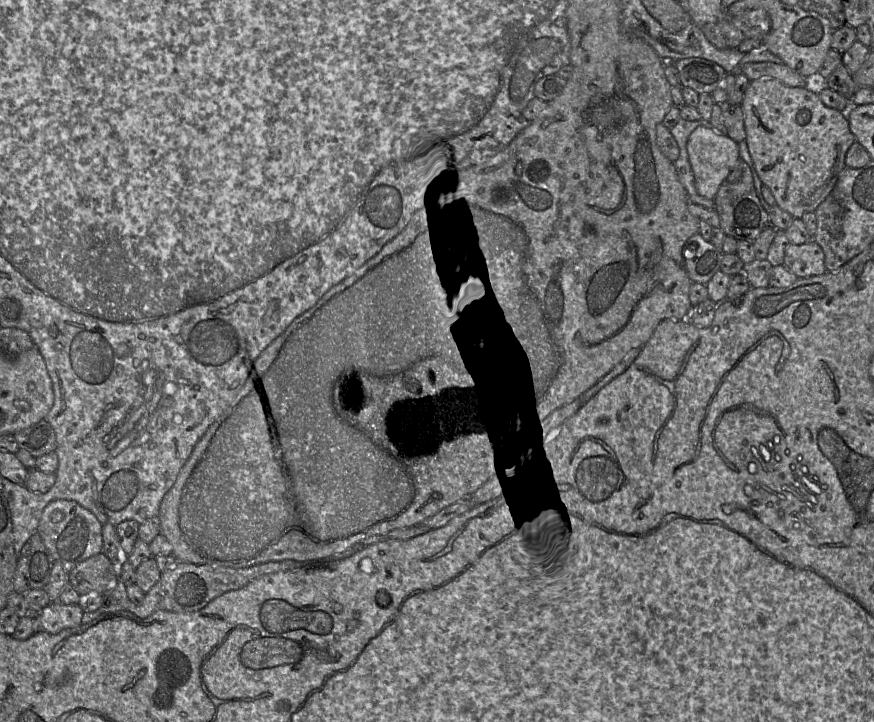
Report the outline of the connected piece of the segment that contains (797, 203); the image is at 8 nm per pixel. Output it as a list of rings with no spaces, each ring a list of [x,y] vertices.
[[[762,77],[749,82],[740,104],[745,142],[756,173],[771,191],[776,206],[794,219],[815,212],[827,198],[846,167],[848,149],[856,141],[847,112],[825,106],[818,97],[820,87],[814,80],[807,80],[805,87],[790,87]]]

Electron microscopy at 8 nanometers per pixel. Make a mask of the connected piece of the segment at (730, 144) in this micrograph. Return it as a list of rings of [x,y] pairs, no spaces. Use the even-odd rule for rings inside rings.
[[[703,125],[689,136],[687,150],[697,193],[714,201],[722,182],[740,159],[738,143],[724,134],[717,133],[710,125]]]

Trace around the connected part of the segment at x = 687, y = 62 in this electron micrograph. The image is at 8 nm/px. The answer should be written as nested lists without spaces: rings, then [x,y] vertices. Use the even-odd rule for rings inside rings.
[[[698,57],[685,58],[673,62],[680,78],[680,86],[698,94],[711,94],[727,74],[718,64]]]

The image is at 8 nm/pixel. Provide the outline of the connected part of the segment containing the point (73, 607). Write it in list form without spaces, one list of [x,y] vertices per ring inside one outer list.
[[[50,602],[39,612],[38,632],[57,634],[64,629],[78,627],[82,624],[83,613],[79,604]]]

